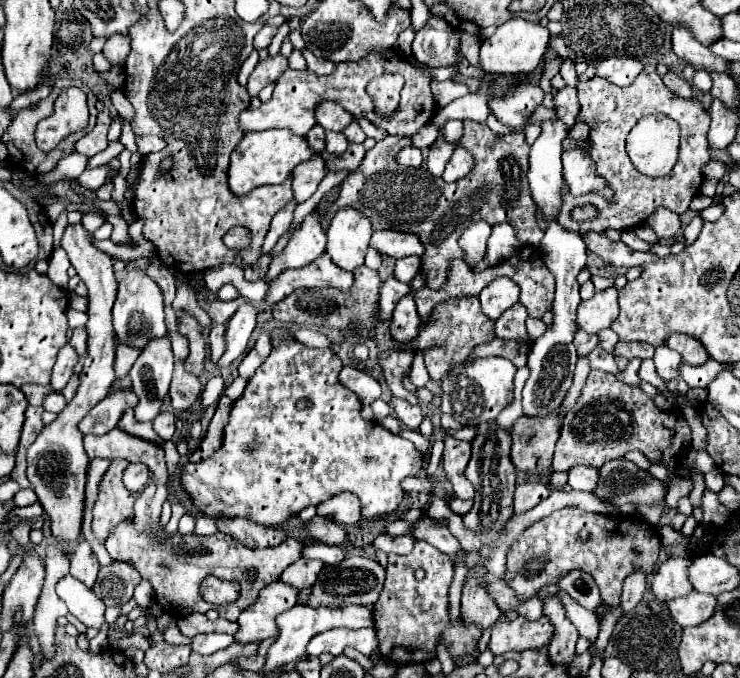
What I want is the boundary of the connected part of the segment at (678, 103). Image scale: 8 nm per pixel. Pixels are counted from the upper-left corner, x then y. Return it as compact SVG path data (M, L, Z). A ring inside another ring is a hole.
M648 64L640 72L640 76L634 80L634 84L620 88L606 78L590 78L586 82L578 84L578 98L580 98L580 114L576 120L584 120L590 124L590 140L592 140L592 150L590 156L596 162L598 174L608 182L608 186L616 192L614 204L608 204L602 196L598 194L586 194L586 196L570 196L568 186L564 186L564 206L560 210L558 222L578 234L584 234L588 230L592 232L604 232L606 228L616 228L616 230L628 230L632 226L638 226L644 222L658 206L664 206L676 214L682 214L688 210L690 200L700 192L704 174L702 168L712 160L710 148L708 148L708 126L710 118L708 112L704 110L702 102L698 98L684 100L676 94L672 94L660 76L656 74L656 66ZM648 114L666 114L668 118L676 120L680 124L682 132L682 166L676 166L670 174L662 178L650 178L640 174L628 154L626 154L626 136L632 130L632 126ZM592 204L596 208L596 218L586 220L586 222L576 222L570 214L578 206Z

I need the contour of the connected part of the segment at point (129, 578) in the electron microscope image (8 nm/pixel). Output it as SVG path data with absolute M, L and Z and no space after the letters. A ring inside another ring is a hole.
M116 562L100 568L92 590L106 606L122 606L132 598L132 592L140 580L140 574L132 566Z

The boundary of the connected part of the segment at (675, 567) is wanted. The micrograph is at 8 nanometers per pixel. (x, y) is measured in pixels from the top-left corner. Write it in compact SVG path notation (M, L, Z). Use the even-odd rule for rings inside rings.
M670 556L658 570L652 580L652 592L658 600L672 600L692 592L692 584L688 582L688 556Z

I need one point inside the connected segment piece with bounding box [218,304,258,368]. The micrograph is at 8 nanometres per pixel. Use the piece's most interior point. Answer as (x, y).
(238, 330)

